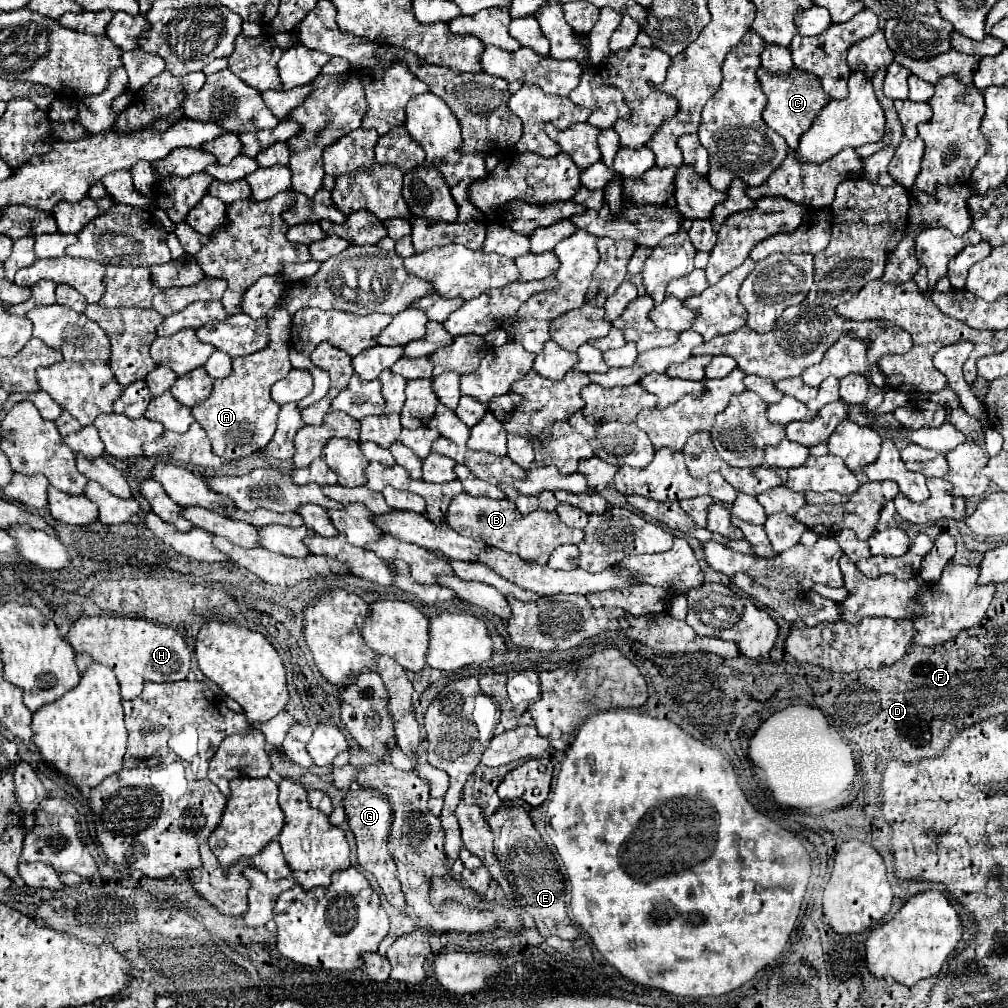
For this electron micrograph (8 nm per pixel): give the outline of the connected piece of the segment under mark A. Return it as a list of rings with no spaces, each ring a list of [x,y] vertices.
[[[280,307],[272,313],[268,325],[286,325],[286,331],[272,327],[270,343],[266,349],[246,357],[234,357],[232,373],[224,379],[216,379],[210,397],[192,407],[192,415],[206,431],[212,443],[212,451],[222,459],[242,459],[256,453],[258,449],[264,449],[276,431],[276,415],[280,405],[272,401],[270,387],[278,379],[286,377],[292,369],[288,359],[292,317],[284,307]]]

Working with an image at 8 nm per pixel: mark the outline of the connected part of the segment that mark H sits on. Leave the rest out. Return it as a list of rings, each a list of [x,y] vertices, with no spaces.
[[[82,617],[70,625],[66,639],[82,641],[84,651],[94,661],[108,665],[122,687],[124,699],[134,699],[144,681],[182,681],[190,669],[190,651],[184,637],[172,627],[160,627],[146,619],[130,617]]]

